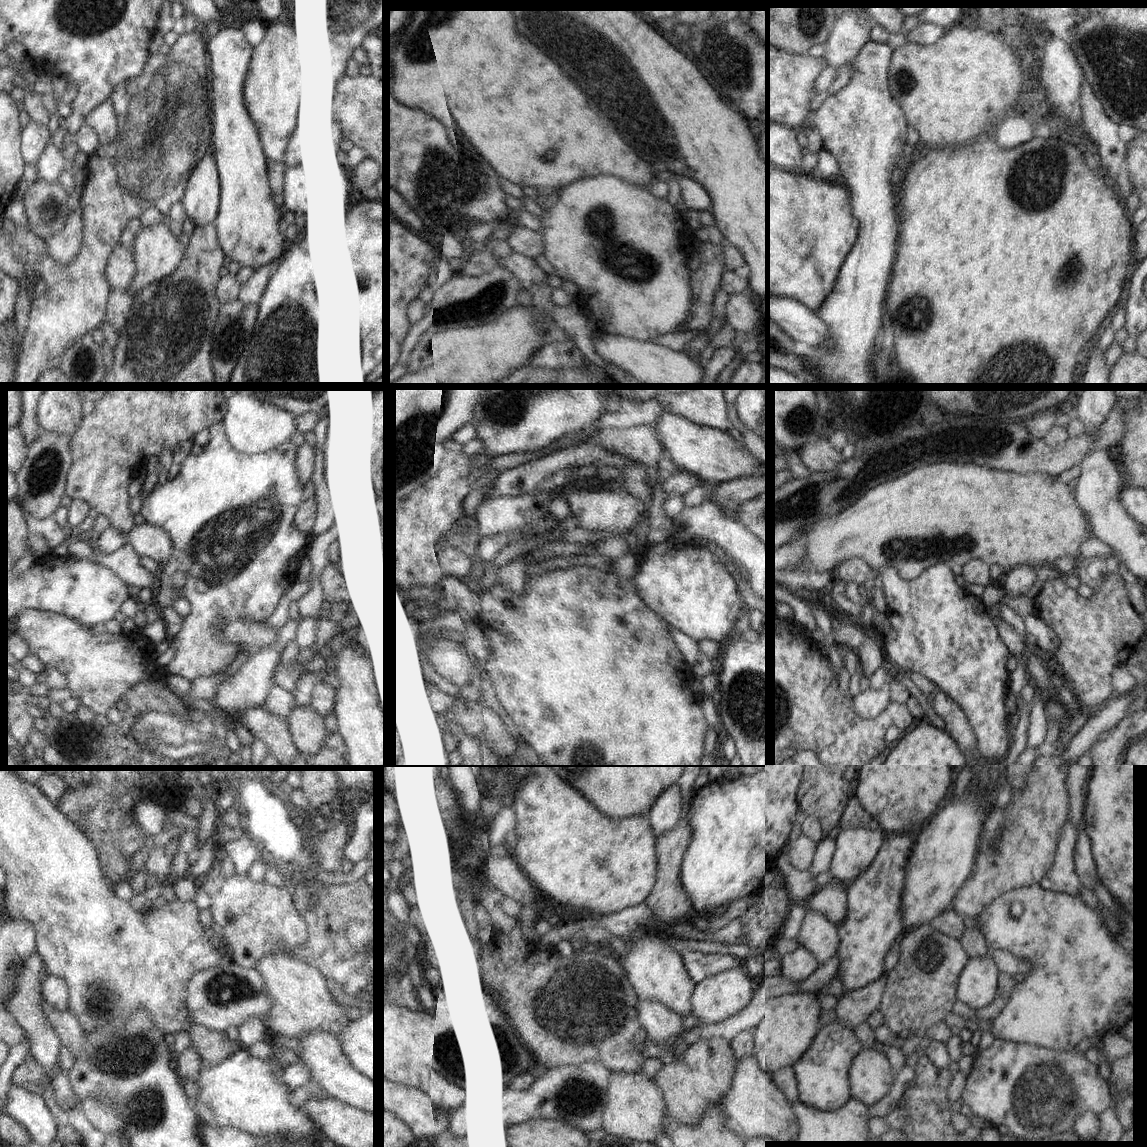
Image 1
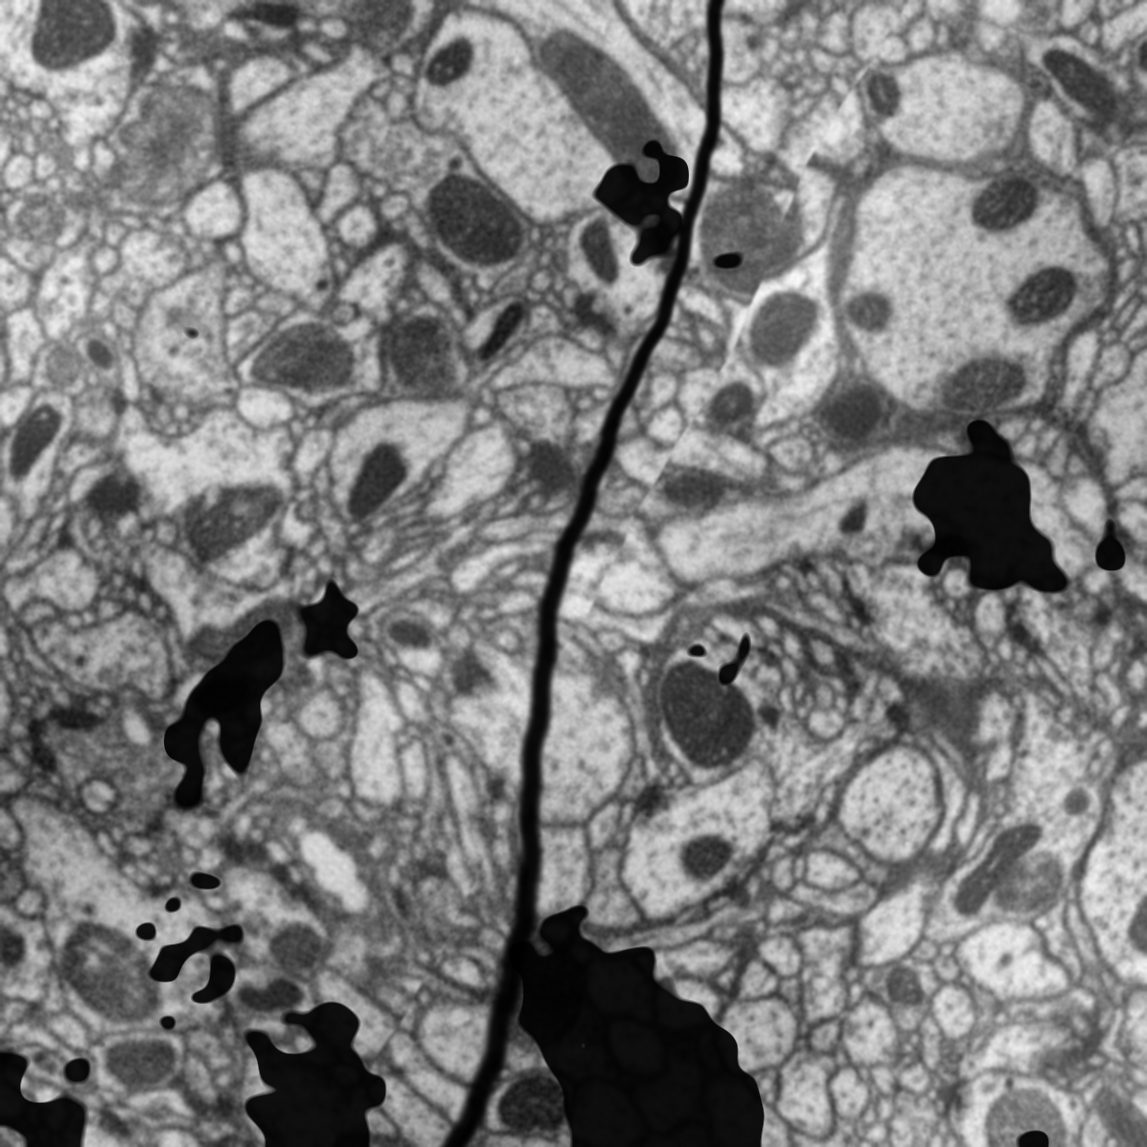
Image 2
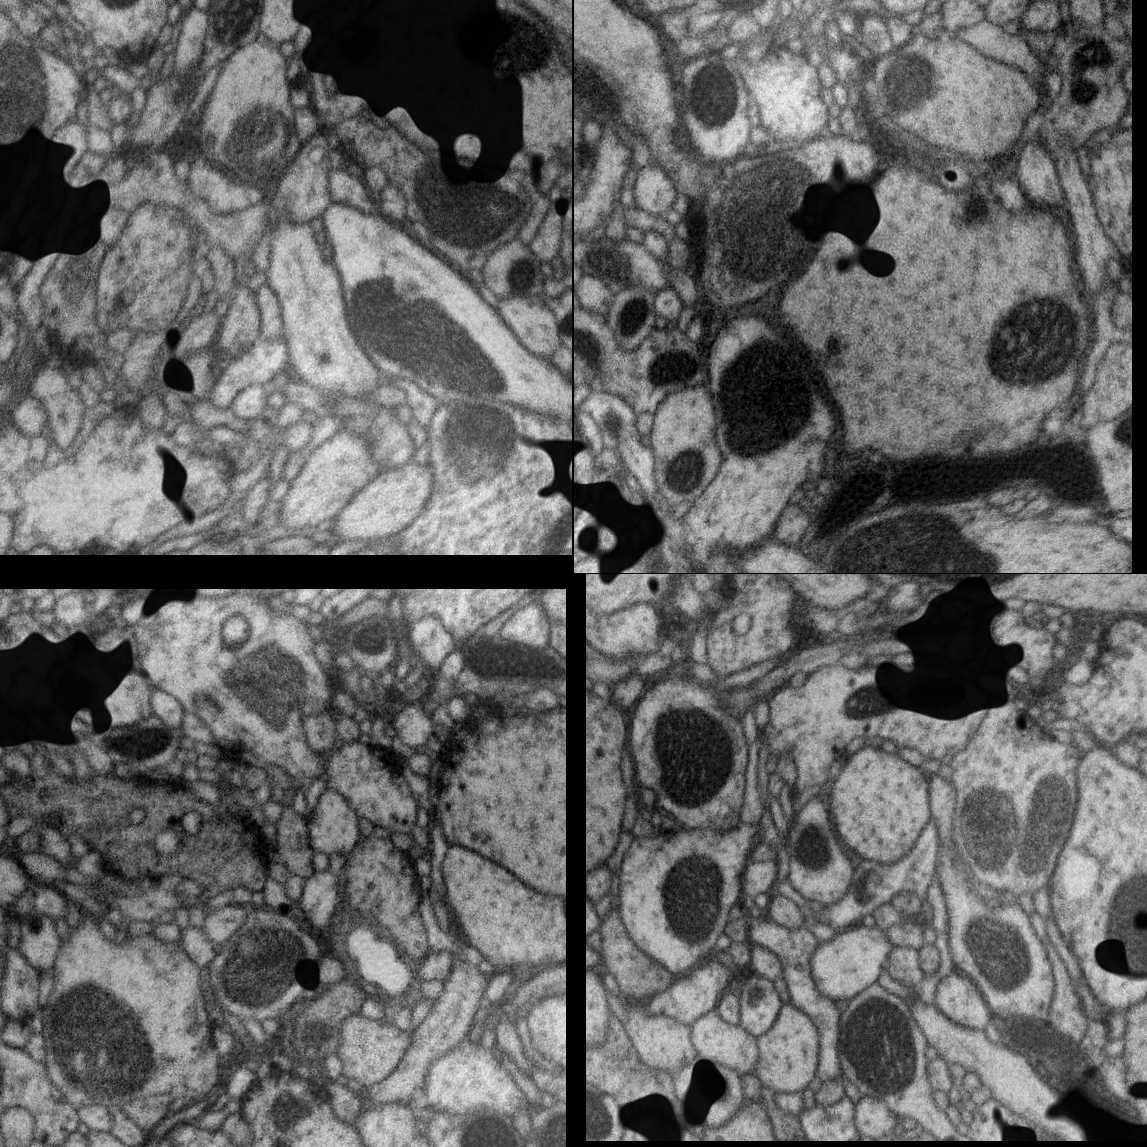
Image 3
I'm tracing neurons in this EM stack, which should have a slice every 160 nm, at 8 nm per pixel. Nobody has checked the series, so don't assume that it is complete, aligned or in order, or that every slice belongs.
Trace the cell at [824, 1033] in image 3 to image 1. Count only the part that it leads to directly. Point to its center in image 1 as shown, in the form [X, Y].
[873, 919]

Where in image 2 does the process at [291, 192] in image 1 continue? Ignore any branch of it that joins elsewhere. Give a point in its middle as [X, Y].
[358, 224]

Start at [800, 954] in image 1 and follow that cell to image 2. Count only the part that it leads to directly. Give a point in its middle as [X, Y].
[756, 981]

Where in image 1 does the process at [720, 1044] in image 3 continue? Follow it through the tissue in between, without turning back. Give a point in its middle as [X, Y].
[719, 998]

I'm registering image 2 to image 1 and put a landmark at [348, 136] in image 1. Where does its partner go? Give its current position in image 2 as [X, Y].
[380, 162]

